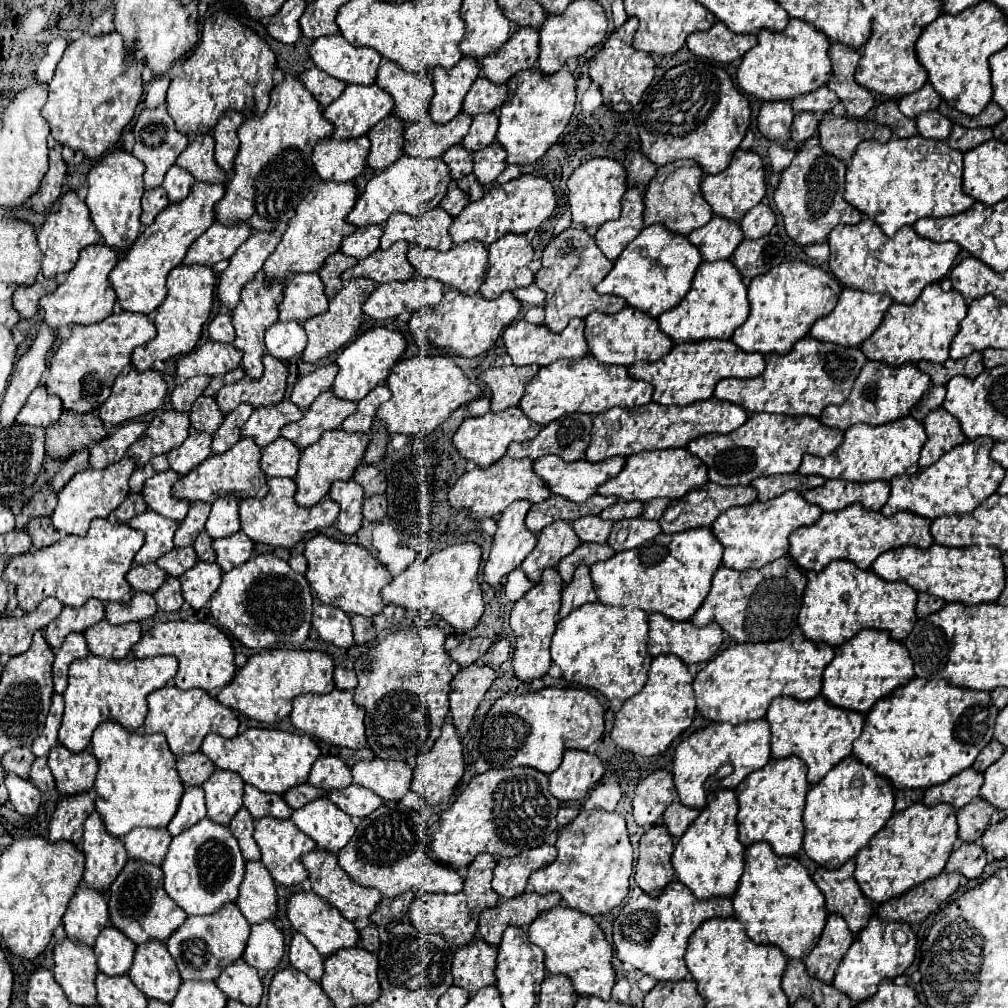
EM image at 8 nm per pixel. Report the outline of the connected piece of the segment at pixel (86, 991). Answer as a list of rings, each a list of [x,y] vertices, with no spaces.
[[[64,940],[54,948],[54,978],[64,990],[66,998],[74,1006],[94,1006],[96,1004],[96,988],[94,978],[98,974],[98,964],[92,948],[84,948],[82,944],[72,944],[72,940]]]

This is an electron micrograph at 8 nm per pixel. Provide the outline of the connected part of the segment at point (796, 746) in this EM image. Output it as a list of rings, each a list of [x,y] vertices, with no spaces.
[[[780,696],[770,704],[766,720],[772,732],[772,756],[798,756],[804,760],[808,766],[808,782],[812,786],[818,784],[840,760],[852,754],[852,744],[864,728],[864,716],[858,712],[844,712],[842,708],[830,708],[824,704],[822,696],[810,702],[798,702],[788,696]]]

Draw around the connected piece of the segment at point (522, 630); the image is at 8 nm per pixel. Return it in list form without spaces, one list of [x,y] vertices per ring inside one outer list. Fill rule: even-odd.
[[[548,568],[542,572],[540,584],[532,586],[512,608],[510,614],[510,628],[516,636],[516,650],[512,656],[514,674],[522,682],[532,682],[536,678],[542,678],[548,674],[548,668],[552,664],[550,660],[550,642],[552,634],[558,622],[558,610],[560,610],[560,592],[562,592],[562,580],[558,570]]]

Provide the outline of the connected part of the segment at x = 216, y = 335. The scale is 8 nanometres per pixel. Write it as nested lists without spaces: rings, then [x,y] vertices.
[[[218,314],[210,322],[210,340],[214,342],[234,342],[234,326],[230,314]]]

